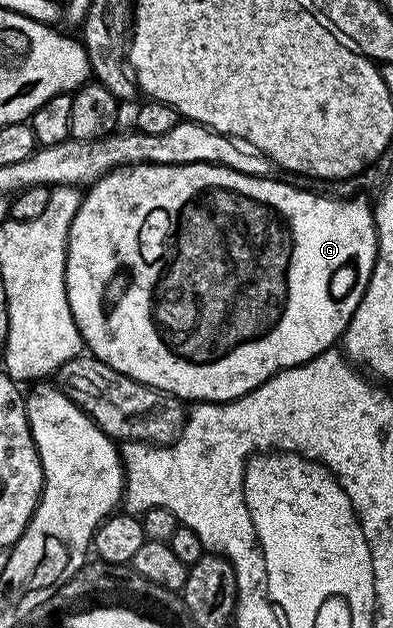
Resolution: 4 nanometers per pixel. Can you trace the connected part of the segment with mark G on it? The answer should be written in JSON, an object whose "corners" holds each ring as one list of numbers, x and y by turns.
{"corners":[[196,161,190,165,123,165,88,186,71,223,65,260,67,303,84,348,107,363,107,367,153,389,162,389,185,403,234,401,255,391,255,387,271,379,280,369,302,365,334,348,344,338,351,315,355,315,355,307,359,307,359,299,363,299,363,291,367,291,375,267,377,223,374,210,361,201,336,201,333,197,320,197,317,193,296,189,285,181,273,180,272,176,252,177,225,165]]}

